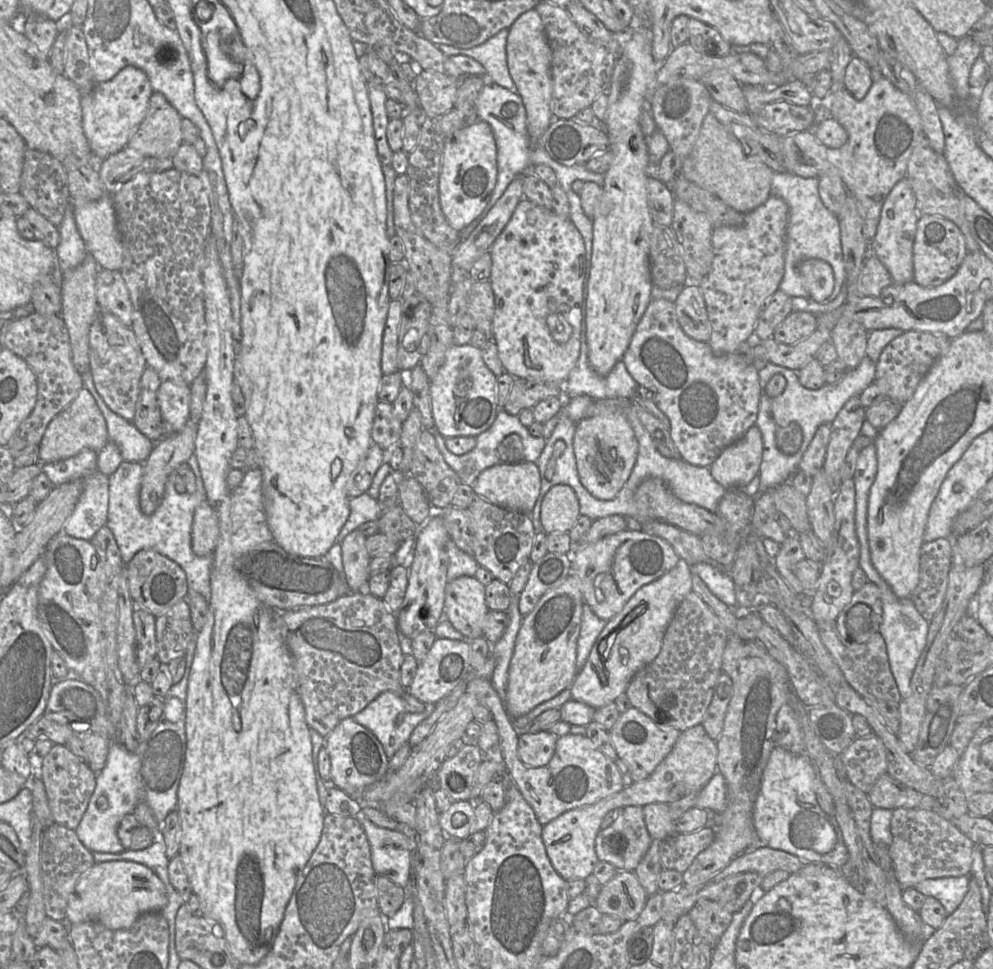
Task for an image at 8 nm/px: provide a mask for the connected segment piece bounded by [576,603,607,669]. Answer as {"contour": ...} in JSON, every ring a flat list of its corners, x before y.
{"contour":[[583,604,580,632,577,640,577,669,583,668,593,644,606,626,606,623,607,621,599,618,588,604]]}

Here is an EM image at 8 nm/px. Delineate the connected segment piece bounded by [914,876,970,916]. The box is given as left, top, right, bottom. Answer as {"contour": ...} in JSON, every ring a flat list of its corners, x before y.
{"contour":[[970,876,926,879,914,888,926,897,937,899,949,915,953,914,968,892]]}

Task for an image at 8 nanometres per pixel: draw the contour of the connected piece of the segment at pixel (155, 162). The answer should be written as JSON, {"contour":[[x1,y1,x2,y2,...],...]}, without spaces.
{"contour":[[126,147,98,163,99,177,111,194,140,172,163,172,174,168,170,157,149,157]]}

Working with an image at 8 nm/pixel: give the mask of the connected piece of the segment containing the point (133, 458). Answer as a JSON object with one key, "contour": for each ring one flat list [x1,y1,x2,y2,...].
{"contour":[[91,371,82,375,83,385,95,398,107,425,109,441,120,449,123,461,144,463,150,456,155,443,150,441,134,425,114,413,96,390]]}

